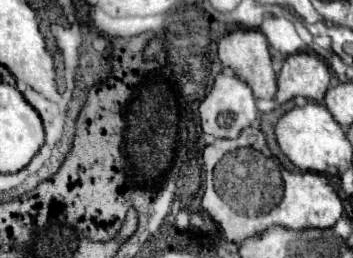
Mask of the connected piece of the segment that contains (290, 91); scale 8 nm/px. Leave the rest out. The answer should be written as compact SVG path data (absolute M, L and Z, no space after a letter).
M296 53L284 61L278 75L276 101L286 103L294 97L322 101L330 85L330 69L314 53Z

